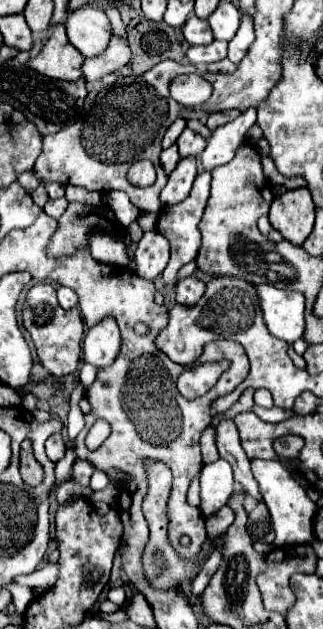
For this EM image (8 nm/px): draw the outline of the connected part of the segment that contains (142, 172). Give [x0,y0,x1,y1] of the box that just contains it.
[127,160,155,188]

